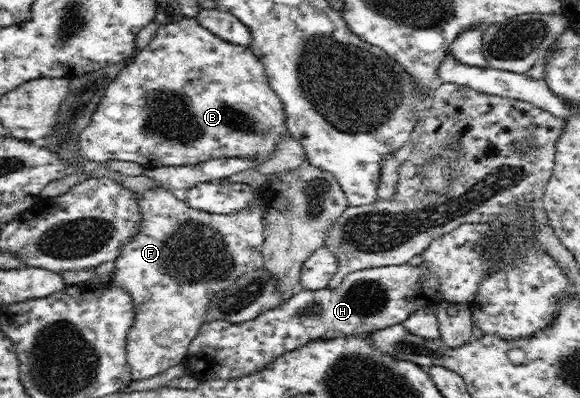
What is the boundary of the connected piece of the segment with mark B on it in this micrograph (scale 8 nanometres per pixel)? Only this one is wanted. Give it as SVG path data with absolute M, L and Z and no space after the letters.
M183 17L178 22L161 25L156 30L151 42L135 54L135 58L120 70L113 82L108 84L106 94L95 109L91 123L80 135L79 151L81 151L81 157L84 160L101 163L106 163L107 160L127 160L127 162L142 164L146 169L197 164L219 158L247 158L247 160L253 160L259 165L264 160L271 158L271 154L277 150L277 144L285 136L291 135L289 135L289 129L287 129L284 104L281 102L279 95L271 88L269 79L265 74L264 64L256 54L253 54L251 47L227 42L201 26L196 18Z

